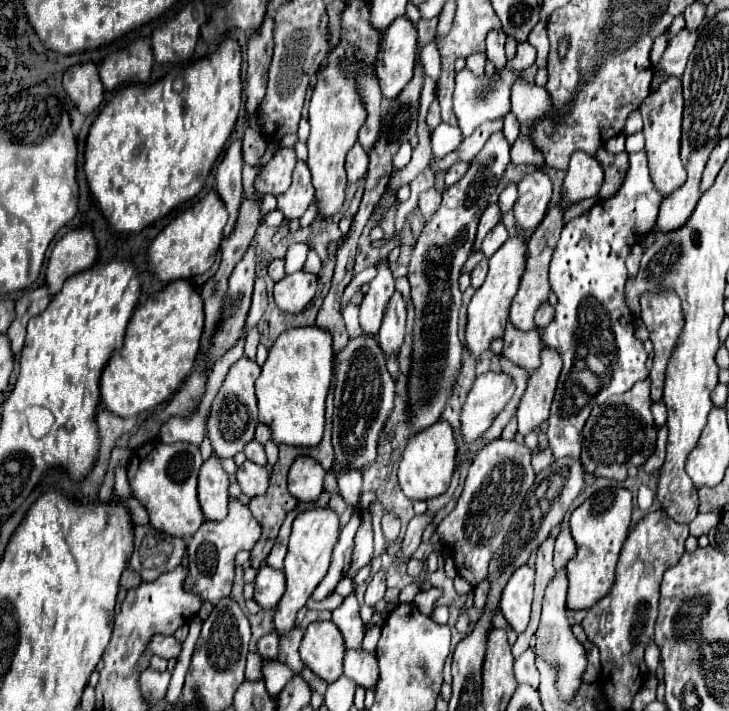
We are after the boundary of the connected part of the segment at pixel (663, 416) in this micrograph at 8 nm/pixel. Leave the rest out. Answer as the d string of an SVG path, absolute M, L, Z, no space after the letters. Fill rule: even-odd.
M653 402L651 404L651 412L653 412L653 418L655 418L655 426L661 428L665 422L667 422L667 408L665 408L665 402Z

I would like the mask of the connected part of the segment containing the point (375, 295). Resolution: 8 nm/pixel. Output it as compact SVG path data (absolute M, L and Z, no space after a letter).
M379 260L377 268L379 268L379 274L369 284L369 292L363 298L361 314L359 314L363 334L369 334L369 336L377 336L377 330L381 328L381 318L385 316L385 306L389 304L389 298L395 292L395 280L389 270L389 262Z

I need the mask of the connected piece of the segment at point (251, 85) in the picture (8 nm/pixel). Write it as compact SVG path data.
M265 18L259 34L249 38L247 46L247 116L255 114L267 88L267 70L273 56L273 18Z

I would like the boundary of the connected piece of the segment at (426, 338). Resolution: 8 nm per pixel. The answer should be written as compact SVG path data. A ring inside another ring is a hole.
M503 132L491 134L487 144L471 162L477 170L467 170L461 182L443 192L443 200L437 212L425 224L415 242L407 274L411 284L411 300L415 306L415 352L409 378L411 432L419 432L439 420L445 402L451 396L451 388L457 380L461 366L461 342L457 338L457 312L461 306L461 292L457 280L461 274L461 266L471 254L479 218L485 206L489 206L489 196L495 192L497 180L503 176L509 164L509 150L511 146L505 140Z

